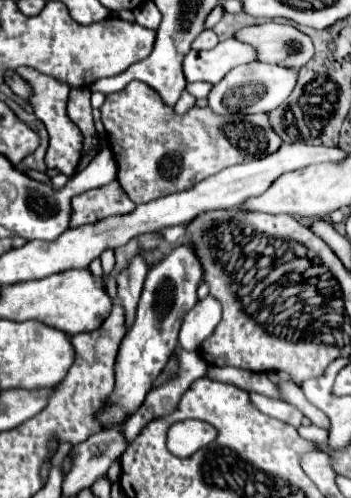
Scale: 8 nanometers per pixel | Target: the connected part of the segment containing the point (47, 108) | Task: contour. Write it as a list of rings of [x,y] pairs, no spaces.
[[[17,69],[17,75],[31,85],[33,93],[29,97],[29,103],[33,107],[33,113],[45,123],[45,127],[49,131],[49,149],[45,155],[45,165],[49,169],[59,169],[67,177],[73,177],[79,157],[81,157],[83,137],[81,137],[81,131],[77,129],[77,125],[67,117],[67,111],[65,111],[67,95],[71,91],[69,85],[61,85],[61,81],[53,81],[53,77],[45,77],[43,73],[37,73],[35,69]]]

